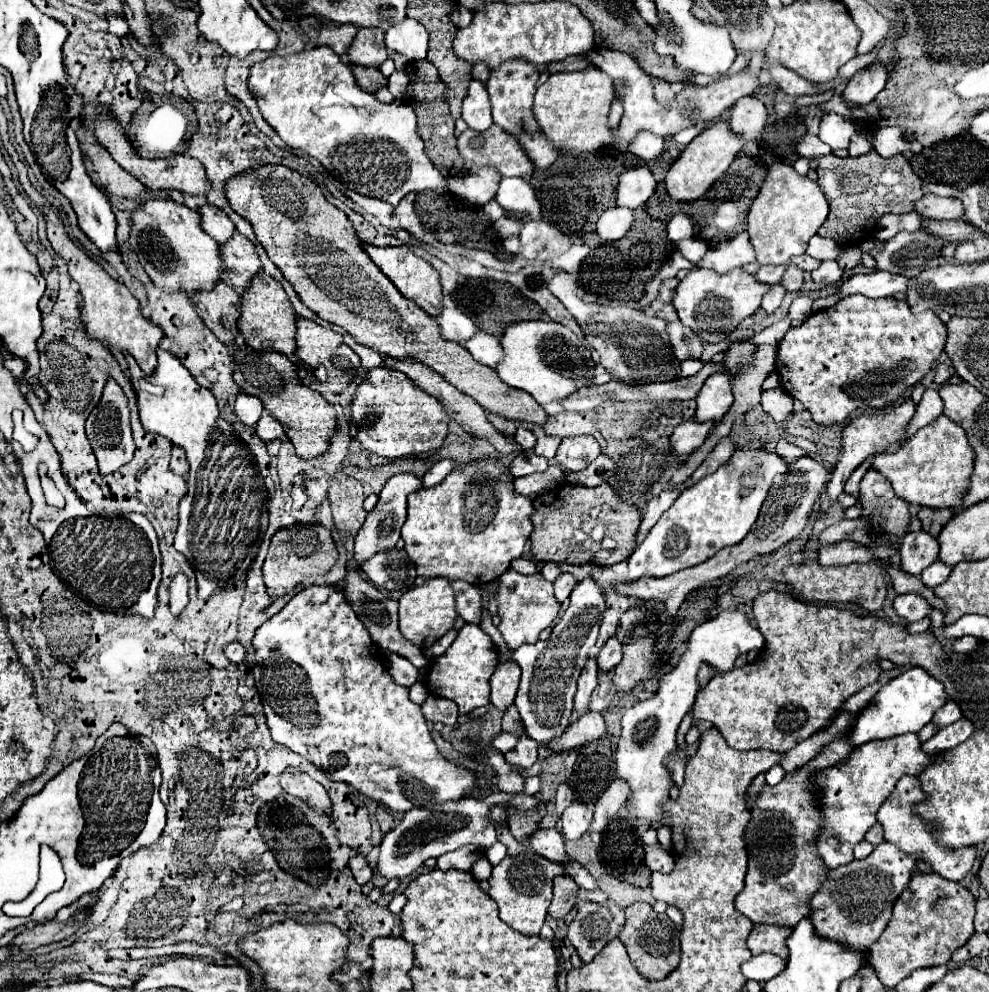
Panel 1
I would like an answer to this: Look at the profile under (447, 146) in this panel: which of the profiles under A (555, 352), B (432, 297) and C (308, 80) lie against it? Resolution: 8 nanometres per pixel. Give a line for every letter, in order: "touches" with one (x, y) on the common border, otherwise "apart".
A: apart
B: apart
C: touches (422, 139)

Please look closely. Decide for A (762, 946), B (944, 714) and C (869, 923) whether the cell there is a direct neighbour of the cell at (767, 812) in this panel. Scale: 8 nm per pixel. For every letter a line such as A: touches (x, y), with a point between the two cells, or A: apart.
A: touches (775, 925)
B: apart
C: touches (816, 891)

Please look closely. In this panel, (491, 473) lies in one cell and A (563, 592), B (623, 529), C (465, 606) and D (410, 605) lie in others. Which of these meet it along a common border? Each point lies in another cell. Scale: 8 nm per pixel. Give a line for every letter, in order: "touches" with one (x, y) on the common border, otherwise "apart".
A: apart
B: touches (530, 518)
C: touches (466, 581)
D: touches (439, 576)

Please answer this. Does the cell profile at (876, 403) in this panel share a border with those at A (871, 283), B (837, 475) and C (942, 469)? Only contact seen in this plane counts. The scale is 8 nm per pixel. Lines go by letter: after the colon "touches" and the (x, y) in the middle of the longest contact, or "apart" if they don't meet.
A: touches (866, 296)
B: touches (872, 411)
C: apart

